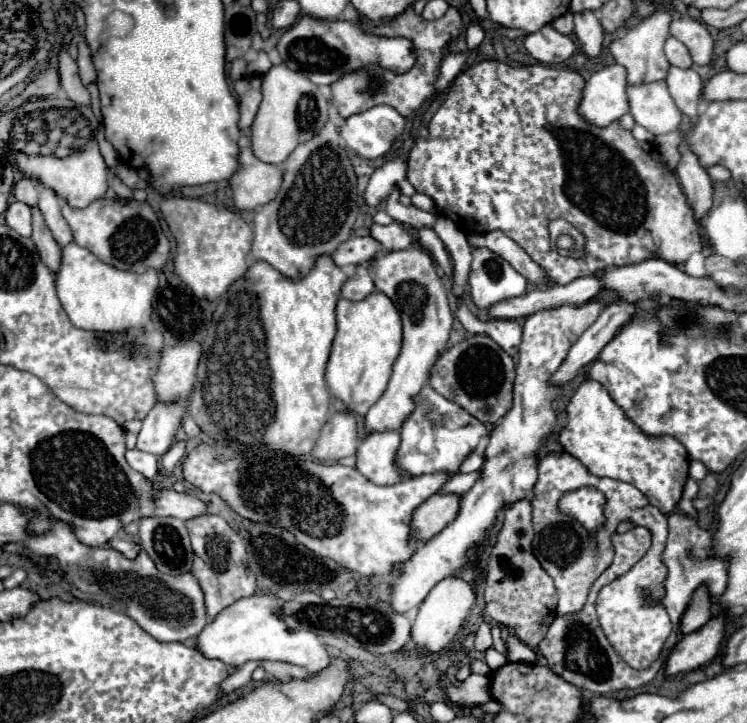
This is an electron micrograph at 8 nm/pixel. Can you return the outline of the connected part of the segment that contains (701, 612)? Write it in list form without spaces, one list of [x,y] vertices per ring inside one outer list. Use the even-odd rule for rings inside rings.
[[[700,585],[694,595],[692,595],[692,601],[682,617],[682,633],[688,635],[696,629],[700,629],[708,619],[712,617],[710,613],[710,591],[706,585]]]

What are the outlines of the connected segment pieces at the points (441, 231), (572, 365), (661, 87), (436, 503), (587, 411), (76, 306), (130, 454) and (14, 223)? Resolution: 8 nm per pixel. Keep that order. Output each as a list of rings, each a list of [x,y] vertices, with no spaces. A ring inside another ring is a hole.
[[[438,215],[436,223],[434,223],[434,231],[438,233],[438,237],[442,239],[442,243],[446,245],[446,249],[450,251],[452,259],[454,259],[454,295],[462,297],[462,293],[468,289],[468,269],[470,269],[470,243],[466,239],[466,235],[456,227],[456,223],[448,217]]]
[[[615,293],[608,303],[608,307],[596,319],[596,323],[590,325],[582,333],[582,337],[570,347],[568,357],[562,361],[558,371],[550,377],[552,385],[558,385],[558,387],[568,385],[586,365],[590,365],[598,357],[602,347],[618,333],[618,329],[628,323],[628,319],[634,313],[634,305],[618,303],[618,301]]]
[[[664,81],[628,87],[628,103],[634,121],[646,127],[652,135],[676,131],[680,125],[682,113],[670,97]]]
[[[436,493],[428,497],[412,515],[412,531],[416,531],[416,539],[430,541],[436,537],[460,511],[458,493]]]
[[[592,379],[580,383],[570,397],[566,413],[568,423],[558,437],[566,453],[576,457],[596,477],[610,477],[634,485],[664,515],[674,511],[688,479],[690,465],[688,453],[676,439],[666,435],[646,435],[632,419],[628,419],[624,409],[612,401],[606,387]]]
[[[70,243],[62,249],[62,263],[60,271],[56,275],[56,289],[60,303],[72,321],[74,327],[84,331],[102,331],[102,333],[124,333],[130,329],[146,329],[152,317],[152,297],[158,289],[158,273],[146,271],[144,275],[132,275],[130,271],[116,271],[116,267],[108,267],[106,263],[100,263],[88,249]]]
[[[136,449],[126,451],[126,461],[134,471],[142,473],[146,479],[154,479],[158,473],[158,459],[144,451],[136,451]]]
[[[10,203],[6,209],[6,225],[12,227],[18,235],[30,237],[32,235],[32,209],[26,203]]]

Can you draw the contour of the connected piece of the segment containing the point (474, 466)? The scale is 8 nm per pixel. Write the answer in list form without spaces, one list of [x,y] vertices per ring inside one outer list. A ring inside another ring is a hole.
[[[476,449],[476,451],[472,451],[472,453],[464,459],[464,463],[460,465],[458,473],[472,473],[472,471],[478,471],[478,469],[482,469],[484,461],[486,461],[484,451],[482,451],[482,449]]]

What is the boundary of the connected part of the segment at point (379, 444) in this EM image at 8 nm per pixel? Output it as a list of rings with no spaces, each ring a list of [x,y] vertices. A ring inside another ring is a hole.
[[[386,431],[368,435],[358,445],[356,469],[376,485],[396,485],[410,479],[396,467],[396,451],[400,447],[400,433]]]

